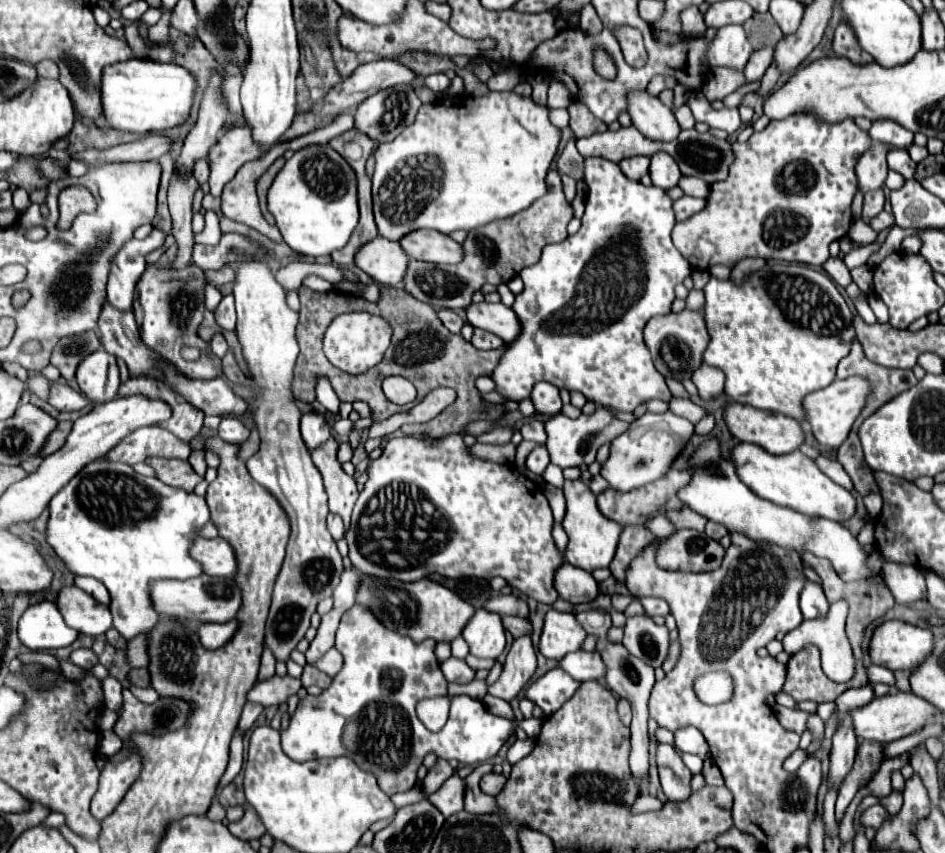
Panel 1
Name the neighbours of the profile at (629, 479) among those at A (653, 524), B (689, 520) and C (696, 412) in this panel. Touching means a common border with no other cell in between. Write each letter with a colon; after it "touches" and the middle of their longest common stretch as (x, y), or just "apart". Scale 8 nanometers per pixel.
A: apart
B: apart
C: touches (681, 416)

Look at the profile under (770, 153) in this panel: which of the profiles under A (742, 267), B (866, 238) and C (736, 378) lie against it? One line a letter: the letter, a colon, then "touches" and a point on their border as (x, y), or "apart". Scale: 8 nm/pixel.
A: touches (748, 256)
B: touches (849, 227)
C: touches (794, 262)

